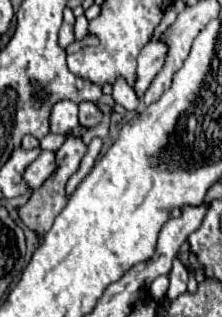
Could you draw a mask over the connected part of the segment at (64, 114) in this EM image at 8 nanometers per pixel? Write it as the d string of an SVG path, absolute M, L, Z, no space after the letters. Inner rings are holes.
M71 100L57 102L51 112L51 132L53 134L67 134L77 124L79 124L79 106Z

